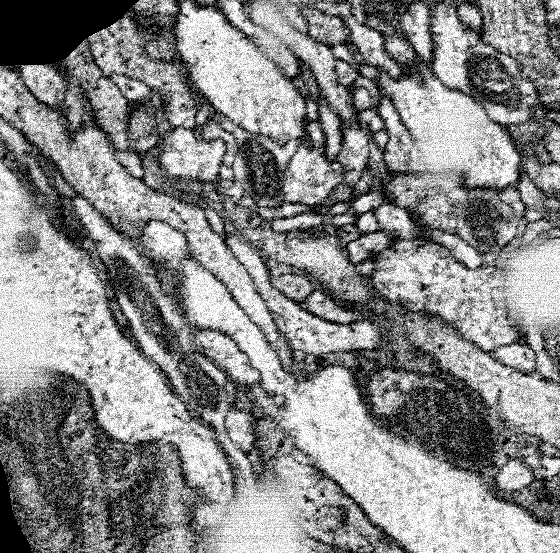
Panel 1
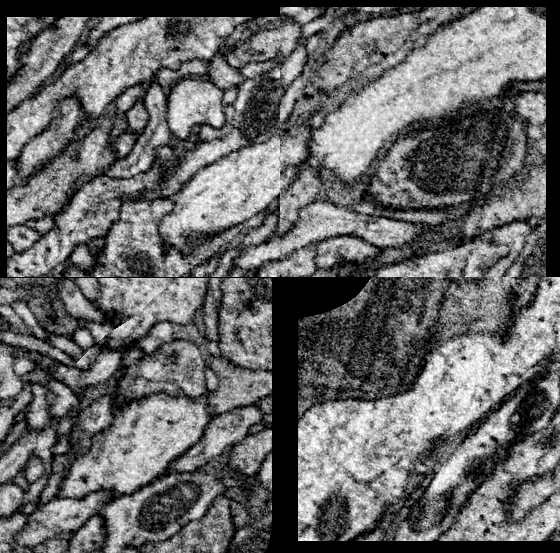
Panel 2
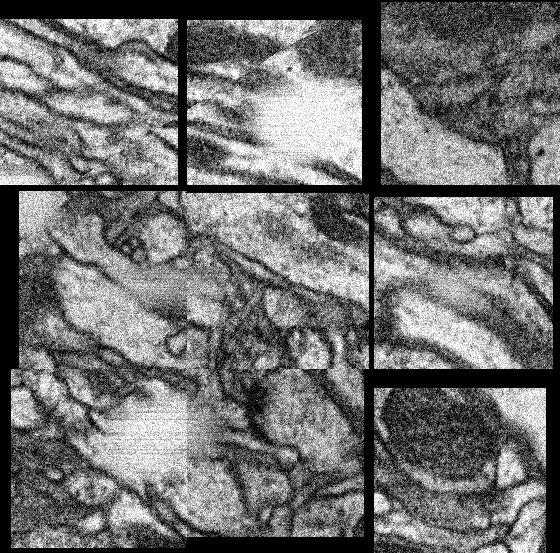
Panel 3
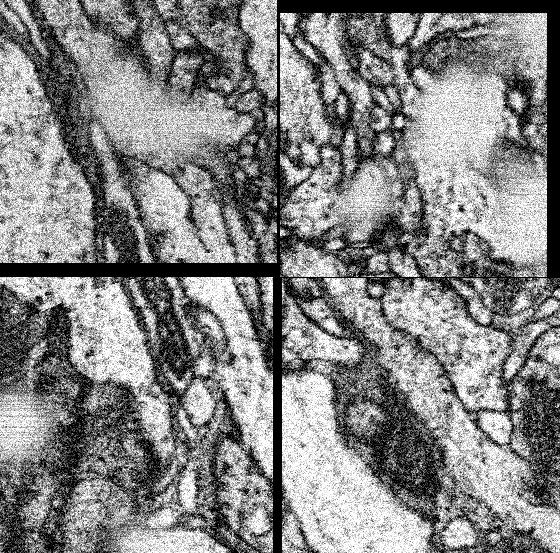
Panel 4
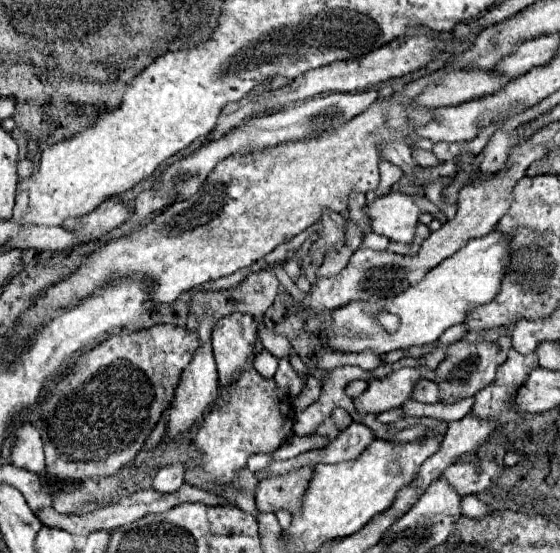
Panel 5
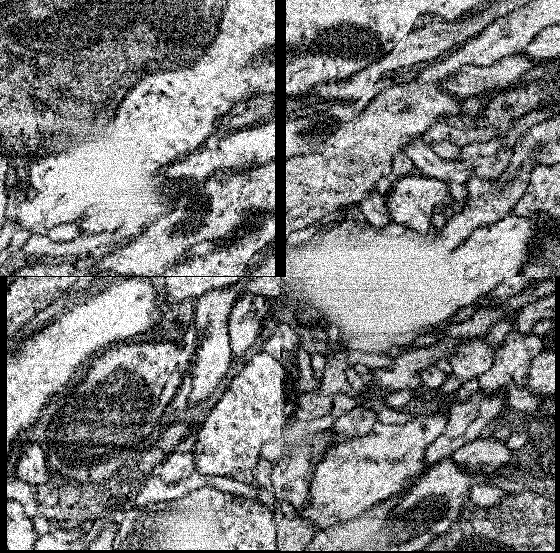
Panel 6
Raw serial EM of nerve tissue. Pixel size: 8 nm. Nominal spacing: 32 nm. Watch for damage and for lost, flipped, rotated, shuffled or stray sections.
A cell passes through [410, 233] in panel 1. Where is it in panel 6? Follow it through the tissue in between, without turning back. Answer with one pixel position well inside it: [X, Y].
[308, 382]

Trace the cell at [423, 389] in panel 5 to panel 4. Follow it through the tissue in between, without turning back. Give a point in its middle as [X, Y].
[385, 143]

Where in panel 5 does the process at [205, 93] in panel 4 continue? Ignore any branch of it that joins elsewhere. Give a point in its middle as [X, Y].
[395, 216]

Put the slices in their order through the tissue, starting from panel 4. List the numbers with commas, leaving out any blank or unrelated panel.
4, 1, 2, 6, 3, 5

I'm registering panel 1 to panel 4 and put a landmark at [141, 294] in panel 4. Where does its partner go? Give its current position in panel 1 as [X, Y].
[149, 341]

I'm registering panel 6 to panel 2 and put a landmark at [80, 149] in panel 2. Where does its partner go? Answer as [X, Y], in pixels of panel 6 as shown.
[500, 108]

